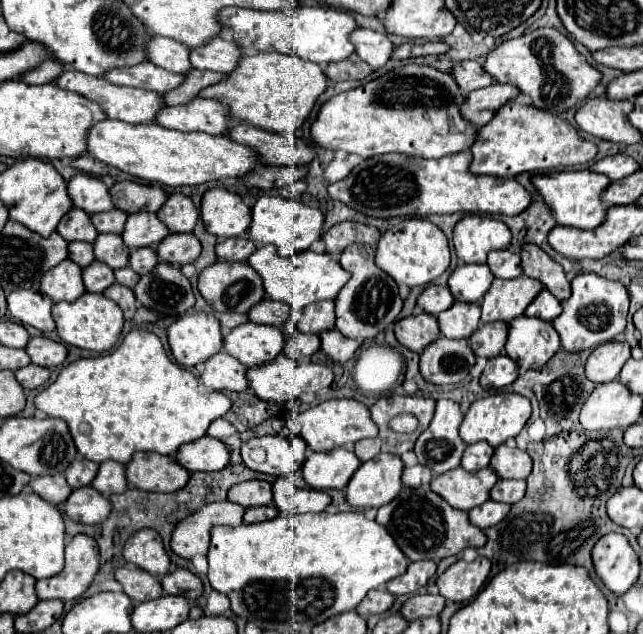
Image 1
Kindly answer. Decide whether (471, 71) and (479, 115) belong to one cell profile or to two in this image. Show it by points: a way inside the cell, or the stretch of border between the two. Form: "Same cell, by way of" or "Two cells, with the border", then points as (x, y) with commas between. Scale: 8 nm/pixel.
Two cells, with the border (466, 95), (469, 94), (469, 92), (472, 92), (473, 90), (480, 90), (481, 88), (491, 86), (491, 84), (493, 84), (494, 81)

